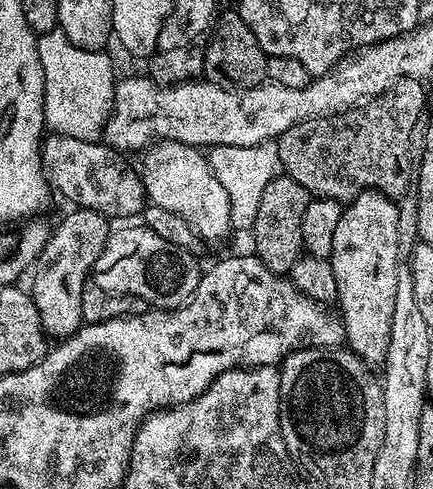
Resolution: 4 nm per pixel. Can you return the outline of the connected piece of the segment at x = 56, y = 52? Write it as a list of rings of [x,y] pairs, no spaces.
[[[60,28],[53,29],[38,37],[40,67],[44,67],[44,115],[46,129],[50,133],[68,135],[72,139],[85,141],[99,140],[106,132],[110,112],[114,109],[114,65],[110,62],[109,52],[76,47]]]

